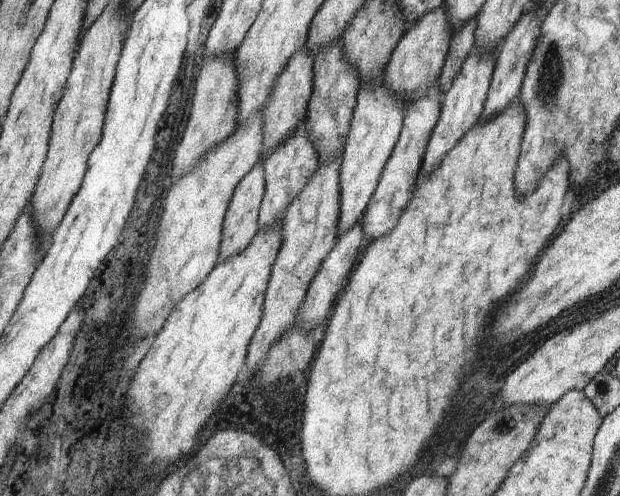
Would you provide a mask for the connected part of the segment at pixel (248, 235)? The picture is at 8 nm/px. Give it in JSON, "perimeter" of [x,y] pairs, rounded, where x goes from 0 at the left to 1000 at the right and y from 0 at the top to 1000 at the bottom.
{"perimeter":[[[415,333],[385,369],[384,381],[379,383],[377,397],[371,405],[365,448],[358,466],[358,502],[355,504],[353,532],[361,532],[368,522],[376,520],[377,514],[389,512],[410,486],[410,478],[419,466],[418,440],[427,391],[429,345],[424,333]]]}

